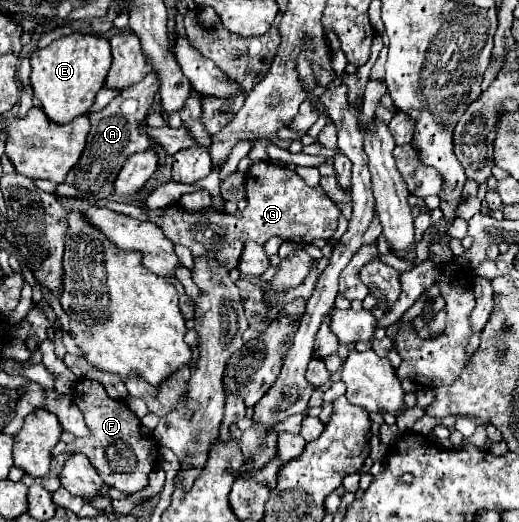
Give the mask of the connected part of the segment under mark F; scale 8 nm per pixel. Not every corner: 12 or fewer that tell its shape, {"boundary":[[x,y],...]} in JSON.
{"boundary":[[78,380],[90,436],[52,450],[82,452],[124,494],[148,486],[158,444],[100,382]]}

